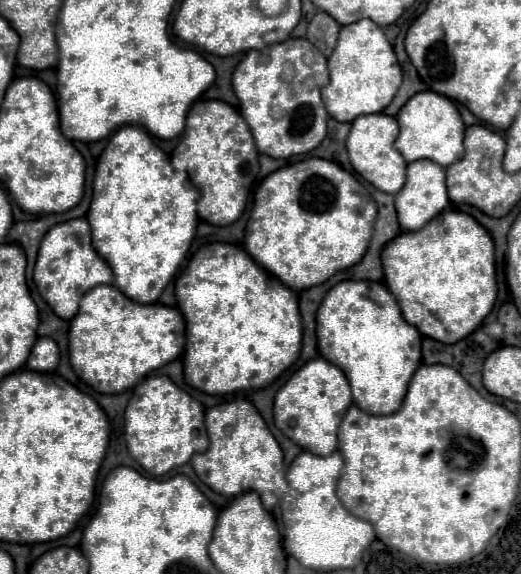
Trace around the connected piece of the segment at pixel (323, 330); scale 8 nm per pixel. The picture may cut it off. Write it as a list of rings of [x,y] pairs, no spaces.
[[[345,280],[333,286],[317,310],[317,344],[321,356],[341,368],[347,376],[353,390],[353,402],[369,414],[397,412],[407,394],[409,380],[421,364],[421,334],[403,320],[397,300],[381,282]]]

